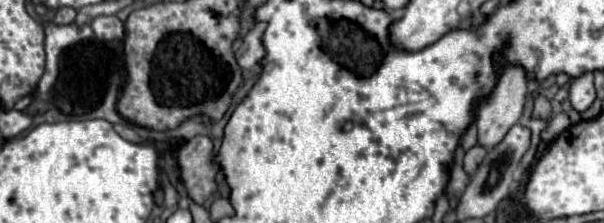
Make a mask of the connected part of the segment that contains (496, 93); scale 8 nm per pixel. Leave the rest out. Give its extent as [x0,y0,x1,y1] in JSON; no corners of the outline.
[478,67,526,149]

